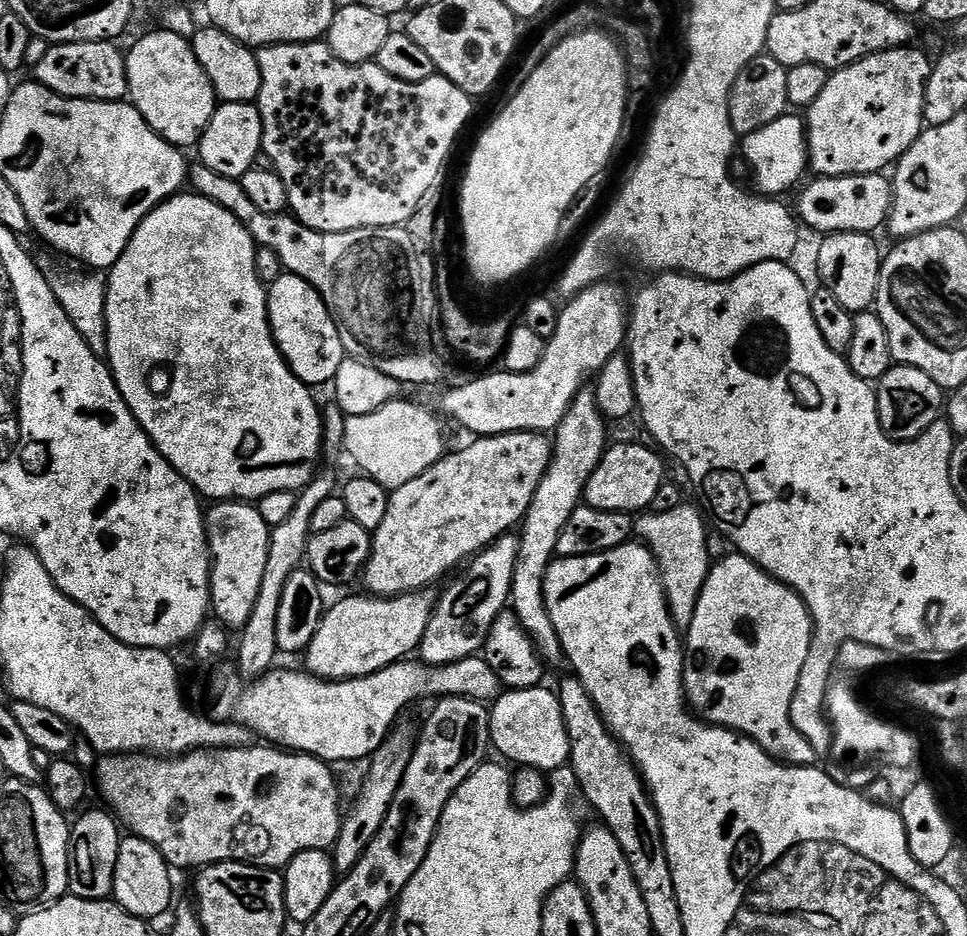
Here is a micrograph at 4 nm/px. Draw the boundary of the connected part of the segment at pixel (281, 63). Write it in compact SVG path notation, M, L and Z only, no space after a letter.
M311 40L309 44L265 44L255 49L258 66L262 70L262 90L258 107L262 118L263 155L268 156L267 163L273 172L282 178L288 195L288 208L301 224L319 232L345 232L363 228L399 228L407 225L408 220L418 210L426 190L436 188L436 179L460 136L460 131L468 124L472 116L473 97L467 96L458 85L439 74L426 78L422 82L402 82L375 62L366 64L347 64L332 53L327 42Z

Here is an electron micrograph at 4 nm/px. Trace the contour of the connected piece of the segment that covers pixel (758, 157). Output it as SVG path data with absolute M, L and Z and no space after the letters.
M785 114L774 118L774 122L762 126L762 130L754 130L749 136L743 137L739 141L738 152L739 155L744 155L745 162L752 167L752 172L760 183L759 191L768 198L783 197L783 192L790 191L792 187L795 189L805 179L804 172L809 171L808 125L805 117L800 114Z

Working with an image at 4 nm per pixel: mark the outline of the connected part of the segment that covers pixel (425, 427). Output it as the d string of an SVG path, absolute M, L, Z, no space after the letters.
M395 398L373 413L347 417L344 421L343 451L352 455L363 475L389 490L406 486L410 478L418 478L418 474L446 455L439 422L426 409L401 399Z

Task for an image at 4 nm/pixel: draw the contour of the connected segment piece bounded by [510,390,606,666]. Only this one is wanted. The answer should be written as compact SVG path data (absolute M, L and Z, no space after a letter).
M581 390L555 430L548 473L542 478L534 494L534 502L530 502L530 510L524 515L518 528L520 541L514 562L510 611L518 618L518 622L522 622L522 630L526 630L526 634L534 642L536 653L548 666L561 663L564 651L562 642L558 642L558 630L554 630L554 622L550 622L550 610L546 606L546 574L553 560L557 559L556 547L558 537L562 535L562 526L566 526L566 522L570 522L570 514L581 507L586 482L605 454L604 425L606 419L599 410L594 392Z

